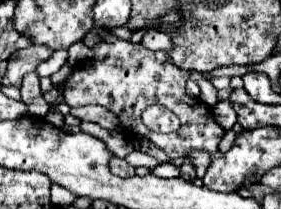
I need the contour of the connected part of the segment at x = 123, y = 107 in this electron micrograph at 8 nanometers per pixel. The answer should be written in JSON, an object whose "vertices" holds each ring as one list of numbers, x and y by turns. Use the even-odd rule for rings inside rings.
{"vertices":[[93,29,93,33,101,35,101,43,93,47,95,59,79,65,71,77,65,81,65,103,69,107,83,107,83,105,101,105,113,111,121,119,121,129,125,129,131,137,139,135,153,141,161,147,171,159,185,157,191,151,209,151,215,153,217,145,223,137,223,129,215,123,213,111,195,97,185,93,185,83,189,79,189,71,177,69,167,57,165,51,149,51,141,43,133,45,129,41,117,39,113,35,105,35,103,29],[149,105,163,105,169,107,179,119,181,127,175,133,155,133,149,131,141,121,141,109]]}

